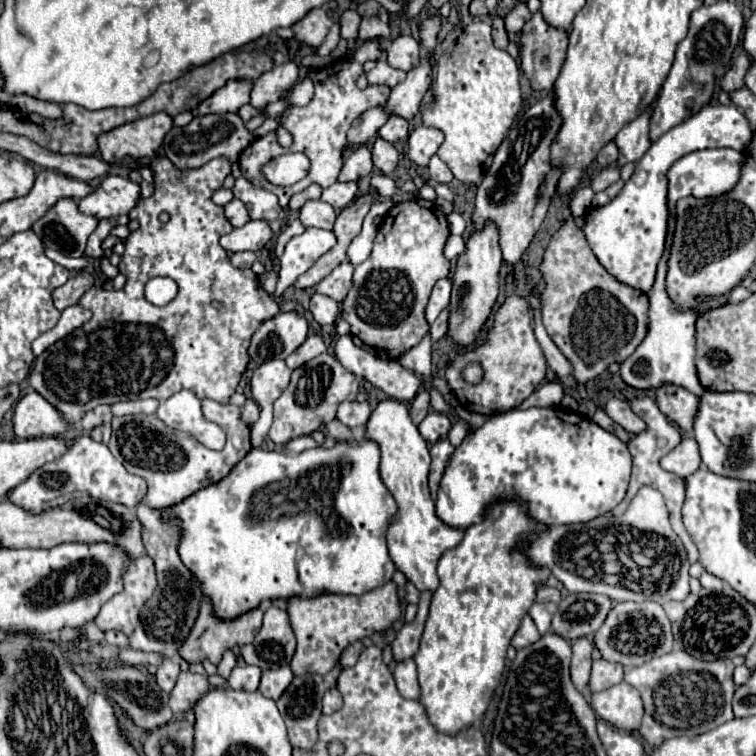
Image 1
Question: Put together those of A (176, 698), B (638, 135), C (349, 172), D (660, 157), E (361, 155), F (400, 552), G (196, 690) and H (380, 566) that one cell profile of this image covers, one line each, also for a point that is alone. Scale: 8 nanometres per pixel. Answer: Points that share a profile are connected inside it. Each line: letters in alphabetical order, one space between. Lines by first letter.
A G
B
C E
D
F
H

